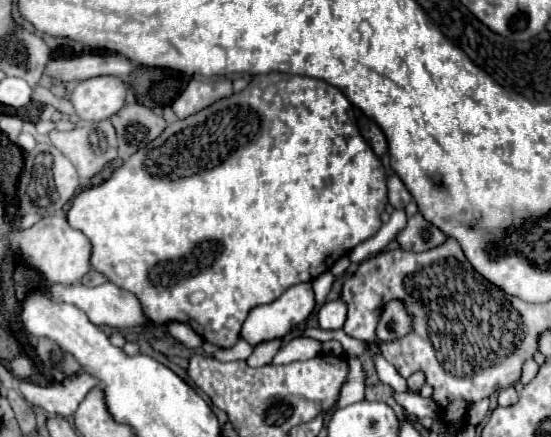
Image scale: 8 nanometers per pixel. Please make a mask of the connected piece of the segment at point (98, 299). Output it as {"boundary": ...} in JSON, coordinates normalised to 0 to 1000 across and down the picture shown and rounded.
{"boundary":[[[143,645],[140,650],[93,650],[89,664],[107,686],[125,691],[125,696],[140,700],[143,709],[151,709],[162,723],[162,732],[176,746],[194,741],[194,746],[205,746],[205,751],[238,751],[238,746],[256,746],[256,741],[267,737],[249,677],[212,659],[205,645],[191,645],[191,650],[180,650],[180,654],[151,654]]]}

